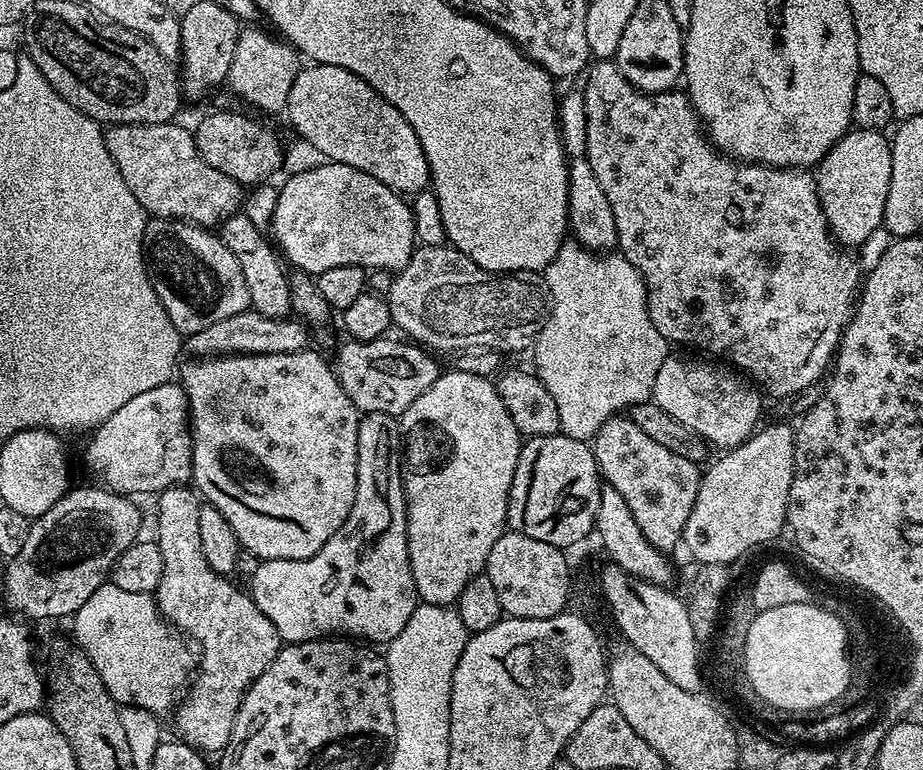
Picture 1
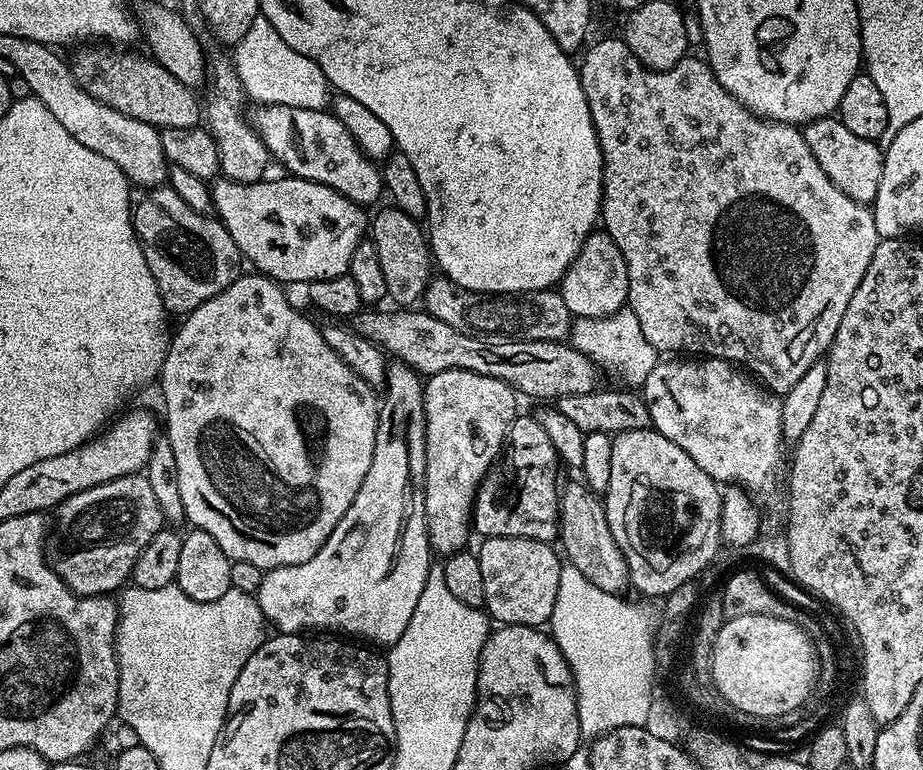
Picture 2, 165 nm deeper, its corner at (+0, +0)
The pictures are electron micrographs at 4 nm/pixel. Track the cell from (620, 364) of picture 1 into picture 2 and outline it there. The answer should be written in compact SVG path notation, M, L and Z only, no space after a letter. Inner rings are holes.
M627 306L612 316L577 319L572 325L570 343L573 348L586 354L586 358L593 360L597 369L617 372L628 386L643 385L658 362L656 348L646 342L646 334L642 334L642 326L638 326L638 314L634 314Z

